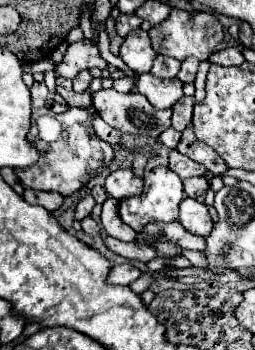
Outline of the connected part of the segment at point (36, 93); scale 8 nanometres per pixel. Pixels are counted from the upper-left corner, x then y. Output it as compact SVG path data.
M35 82L29 90L31 90L31 98L33 98L33 116L53 114L53 112L49 112L49 108L45 106L45 100L47 100L47 98L53 98L53 100L57 100L57 102L61 102L61 104L67 104L57 92L49 92L43 82L41 82L41 84Z

